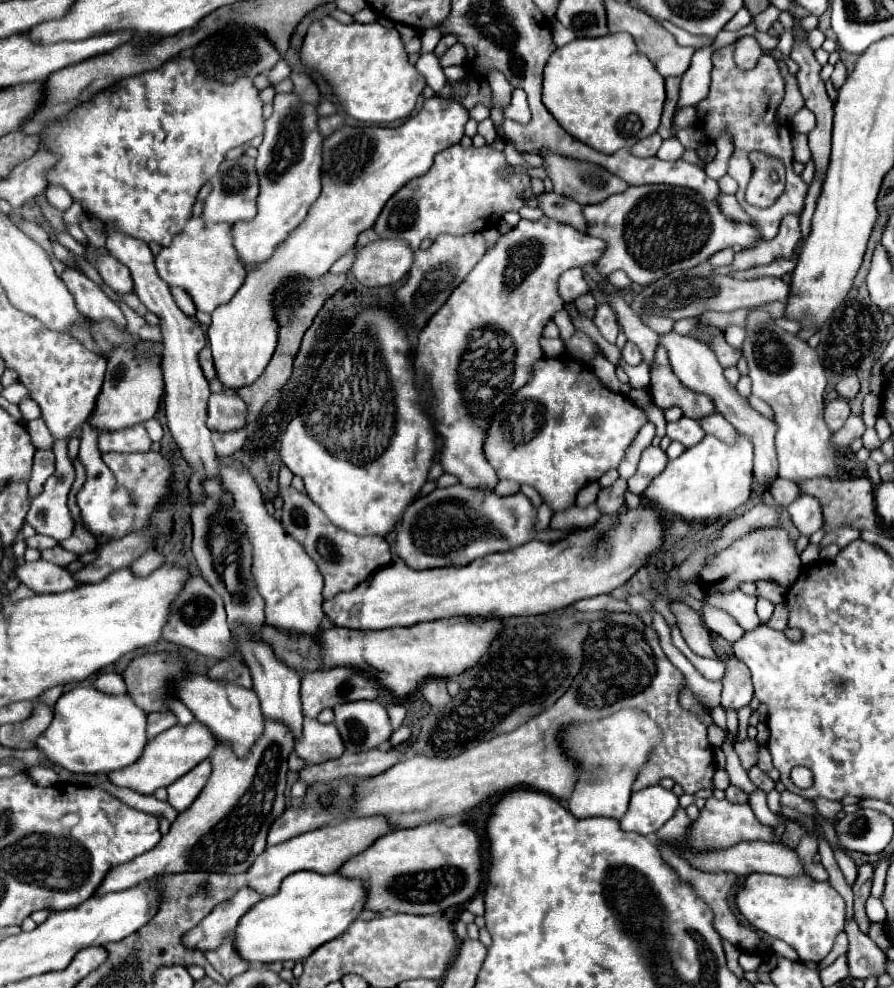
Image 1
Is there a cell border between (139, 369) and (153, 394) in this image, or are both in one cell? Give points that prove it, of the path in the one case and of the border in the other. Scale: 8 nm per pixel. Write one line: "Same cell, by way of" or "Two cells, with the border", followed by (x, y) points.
Same cell, by way of (148, 381)

